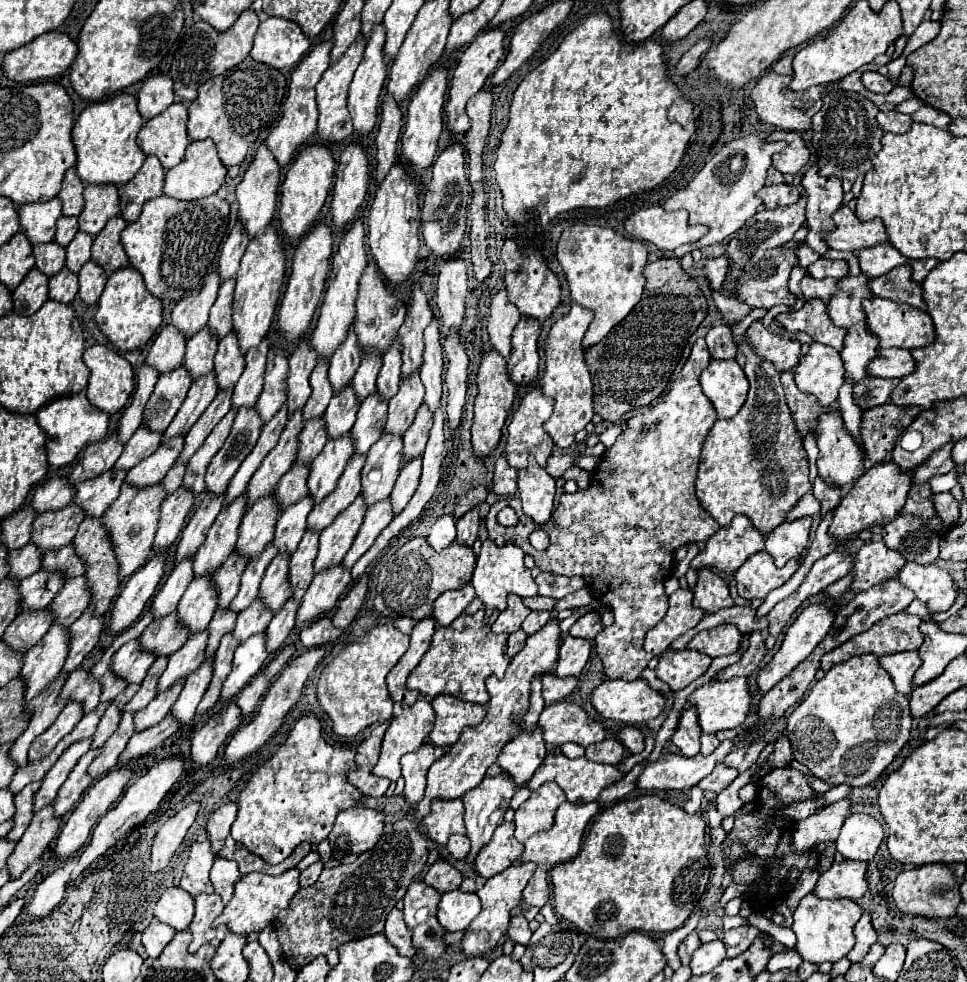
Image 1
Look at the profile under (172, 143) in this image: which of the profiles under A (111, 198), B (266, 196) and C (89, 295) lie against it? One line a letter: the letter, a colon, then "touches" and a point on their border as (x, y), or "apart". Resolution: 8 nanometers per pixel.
A: apart
B: apart
C: apart

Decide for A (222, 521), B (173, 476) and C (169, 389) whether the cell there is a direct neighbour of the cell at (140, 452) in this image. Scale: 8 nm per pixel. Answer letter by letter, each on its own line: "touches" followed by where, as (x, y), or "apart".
A: apart
B: apart
C: touches (152, 429)

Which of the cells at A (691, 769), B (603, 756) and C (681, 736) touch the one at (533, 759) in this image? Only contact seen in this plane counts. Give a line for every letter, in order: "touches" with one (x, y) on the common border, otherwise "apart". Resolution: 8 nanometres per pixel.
A: apart
B: apart
C: apart

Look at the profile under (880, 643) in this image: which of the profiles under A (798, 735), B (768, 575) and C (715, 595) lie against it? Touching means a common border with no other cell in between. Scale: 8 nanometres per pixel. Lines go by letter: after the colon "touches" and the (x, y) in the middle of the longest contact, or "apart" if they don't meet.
A: touches (851, 657)
B: apart
C: apart

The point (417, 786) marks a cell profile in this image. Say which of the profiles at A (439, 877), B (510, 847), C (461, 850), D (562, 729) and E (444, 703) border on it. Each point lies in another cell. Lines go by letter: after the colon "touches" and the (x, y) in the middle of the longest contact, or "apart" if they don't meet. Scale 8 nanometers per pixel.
A: apart
B: apart
C: apart
D: apart
E: touches (436, 745)

